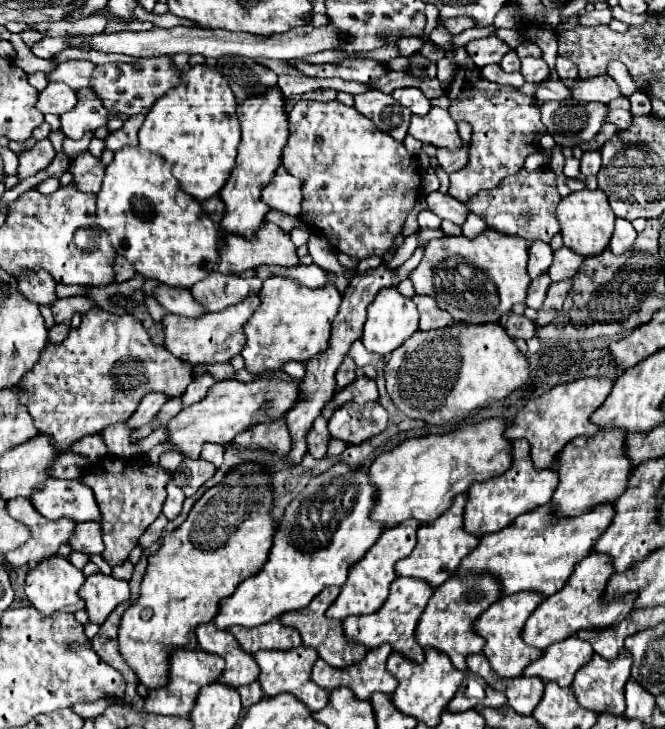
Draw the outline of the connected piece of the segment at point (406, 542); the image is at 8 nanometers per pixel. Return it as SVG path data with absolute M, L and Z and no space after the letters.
M406 520L400 522L394 528L386 528L384 534L378 538L378 542L366 552L366 556L362 558L362 562L354 564L350 570L350 576L346 580L346 584L342 586L340 596L336 598L336 602L328 608L326 616L334 618L334 620L344 620L348 616L362 616L362 614L372 614L376 612L388 598L388 588L396 578L394 572L394 564L400 558L406 558L414 546L416 546L416 530L418 530L420 522L414 520Z

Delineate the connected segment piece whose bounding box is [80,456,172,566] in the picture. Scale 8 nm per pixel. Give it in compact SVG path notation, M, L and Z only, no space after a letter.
M106 456L96 464L84 468L80 480L92 488L96 502L102 512L102 538L104 538L104 552L102 558L110 564L126 562L130 550L138 544L138 538L144 530L158 518L162 512L162 504L166 500L166 484L170 482L170 472L164 470L158 462L138 462L138 460L122 460L114 456Z

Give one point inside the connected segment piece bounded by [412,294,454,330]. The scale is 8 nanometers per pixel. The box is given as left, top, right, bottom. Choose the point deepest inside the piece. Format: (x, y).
(431, 317)

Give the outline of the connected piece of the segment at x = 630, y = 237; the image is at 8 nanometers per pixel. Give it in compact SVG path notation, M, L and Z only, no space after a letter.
M616 218L616 230L614 230L614 236L610 240L610 250L614 254L624 254L628 248L632 248L636 240L636 230L630 222L626 222L624 218Z

